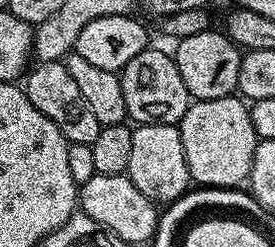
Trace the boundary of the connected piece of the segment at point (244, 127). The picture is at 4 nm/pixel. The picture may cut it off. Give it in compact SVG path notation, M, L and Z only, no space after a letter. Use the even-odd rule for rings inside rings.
M240 95L193 100L179 127L189 174L198 185L236 189L248 181L258 139L255 126L251 126L249 104Z

